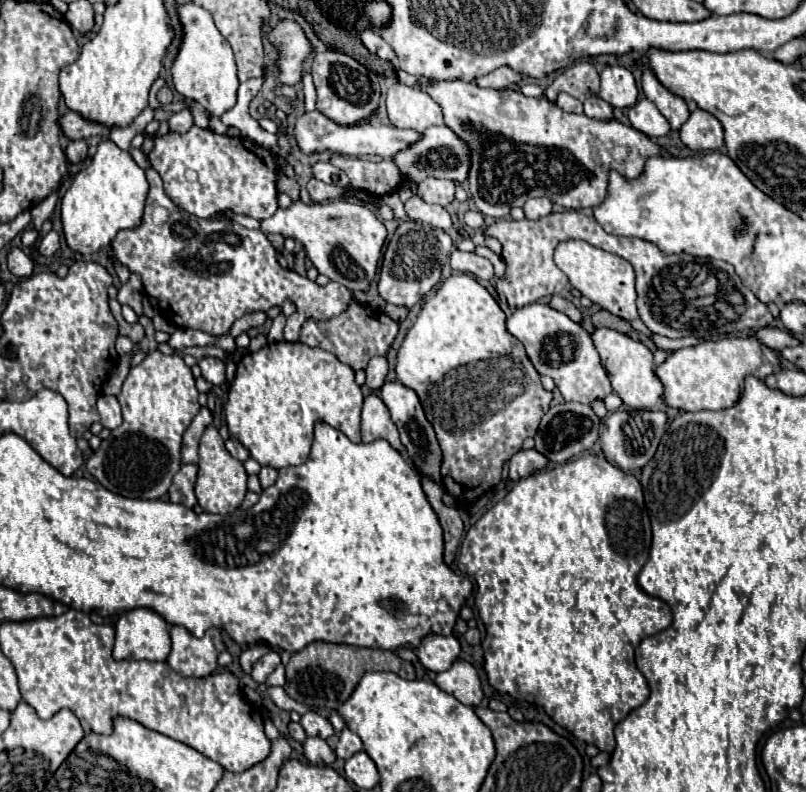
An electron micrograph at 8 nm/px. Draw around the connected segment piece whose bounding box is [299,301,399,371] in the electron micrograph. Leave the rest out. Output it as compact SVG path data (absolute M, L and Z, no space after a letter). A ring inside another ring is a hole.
M351 301L349 307L337 317L331 317L325 321L313 321L313 319L305 321L305 325L301 327L299 341L307 343L311 347L321 347L321 349L333 353L341 363L359 371L359 369L365 369L365 365L371 357L387 355L397 331L399 331L399 325L393 319L389 319L387 315L375 313L373 309L367 309L365 305Z

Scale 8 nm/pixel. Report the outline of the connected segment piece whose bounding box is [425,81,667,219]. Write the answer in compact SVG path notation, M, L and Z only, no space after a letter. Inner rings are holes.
M431 81L431 85L427 85L425 91L443 109L445 123L469 145L471 197L475 201L475 207L483 215L489 215L493 219L507 217L513 207L523 207L523 203L531 197L549 197L549 201L565 209L597 207L605 199L611 169L633 179L641 175L647 157L667 155L647 135L619 123L617 119L597 121L589 119L587 115L565 113L545 97L525 97L523 93L511 89L481 89L477 83L465 81Z

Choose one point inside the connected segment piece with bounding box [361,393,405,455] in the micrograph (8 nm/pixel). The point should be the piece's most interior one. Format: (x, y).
(375, 422)

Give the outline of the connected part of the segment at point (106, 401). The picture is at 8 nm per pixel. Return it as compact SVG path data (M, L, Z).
M101 395L97 399L97 409L99 409L99 415L101 415L101 425L105 429L115 429L121 425L121 407L119 407L119 401L117 397L111 397L111 395Z

